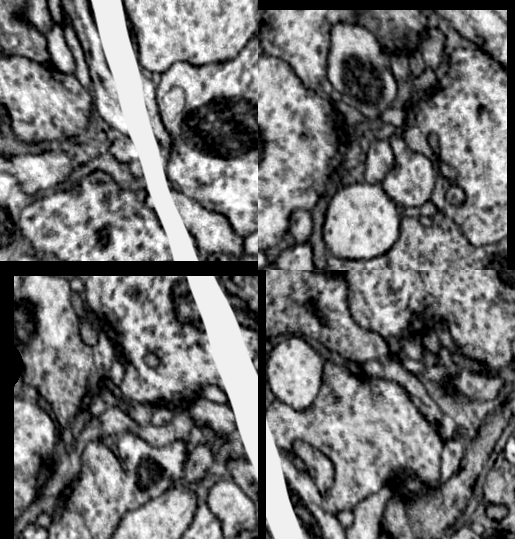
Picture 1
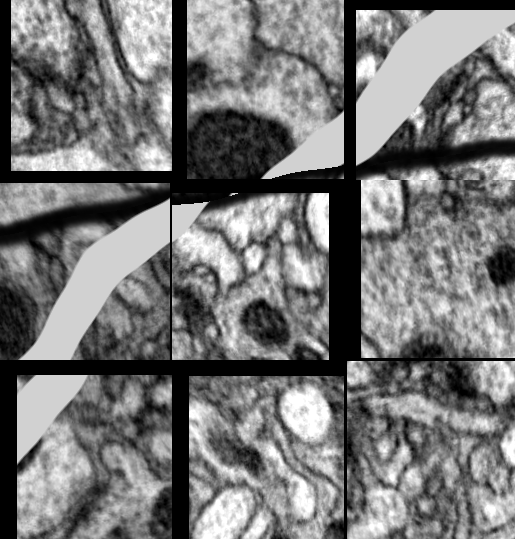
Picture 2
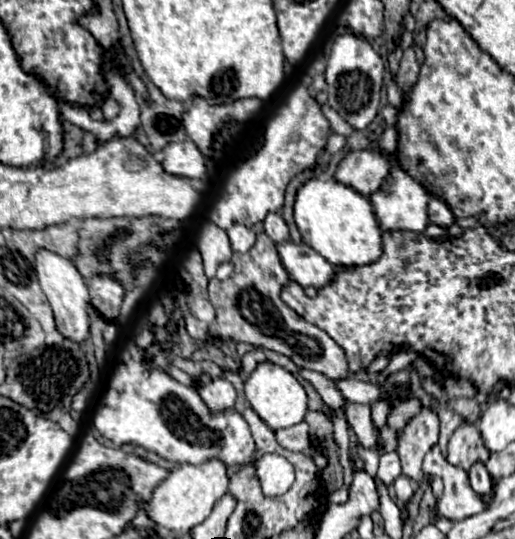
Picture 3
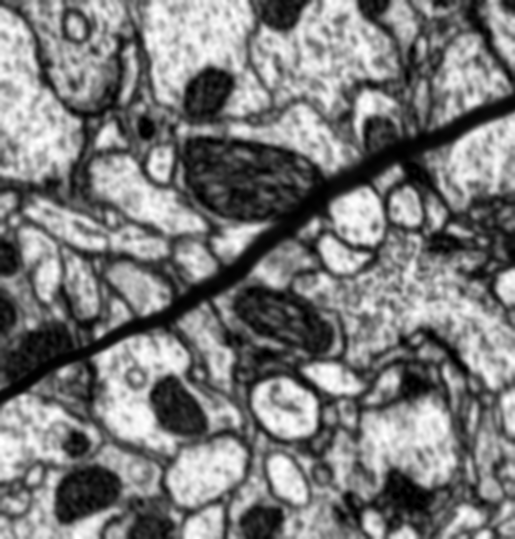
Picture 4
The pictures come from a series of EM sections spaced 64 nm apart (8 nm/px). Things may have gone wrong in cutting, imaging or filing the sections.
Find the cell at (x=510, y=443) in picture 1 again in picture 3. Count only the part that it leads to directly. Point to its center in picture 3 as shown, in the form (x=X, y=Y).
(x=481, y=481)

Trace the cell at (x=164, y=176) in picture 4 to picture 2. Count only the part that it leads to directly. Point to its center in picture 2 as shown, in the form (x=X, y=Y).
(x=154, y=161)

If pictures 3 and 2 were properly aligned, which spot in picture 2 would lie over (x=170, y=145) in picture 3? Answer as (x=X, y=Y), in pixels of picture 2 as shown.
(x=145, y=137)

